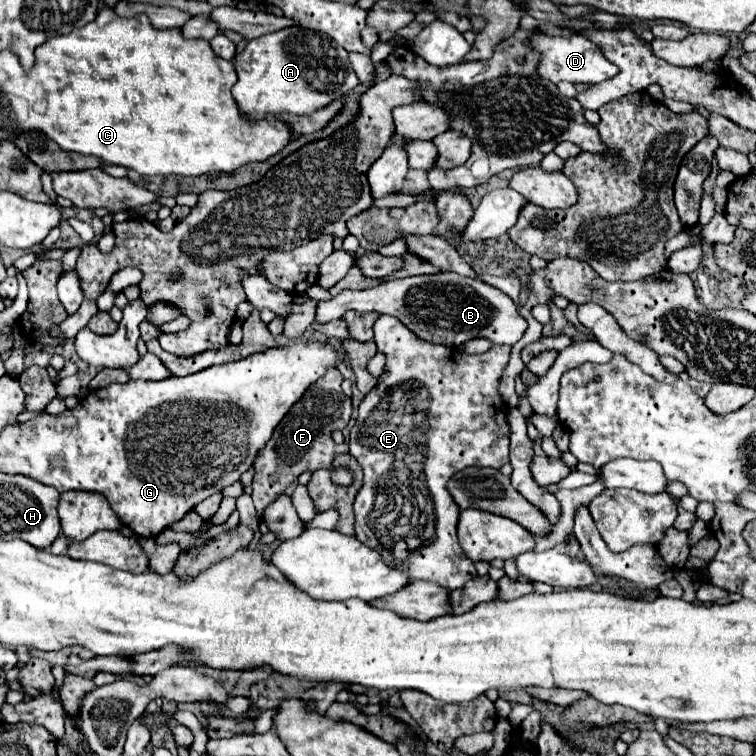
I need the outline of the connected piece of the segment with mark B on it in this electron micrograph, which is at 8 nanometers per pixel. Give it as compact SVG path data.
M454 272L388 280L366 290L344 290L326 302L318 302L314 320L326 324L330 320L338 320L348 310L394 316L422 340L450 348L460 346L472 338L488 338L494 344L512 346L522 338L528 326L526 320L518 314L518 308L510 296L478 278L466 278Z

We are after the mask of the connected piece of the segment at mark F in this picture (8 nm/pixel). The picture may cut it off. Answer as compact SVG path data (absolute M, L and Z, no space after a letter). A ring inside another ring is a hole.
M332 370L316 384L312 384L278 424L270 442L258 452L254 460L254 506L258 514L262 514L262 510L302 472L332 468L334 456L348 452L348 446L340 446L332 440L332 432L344 430L352 414L352 400L340 388L342 380L342 374L338 370Z

